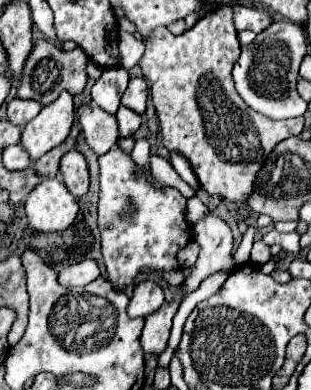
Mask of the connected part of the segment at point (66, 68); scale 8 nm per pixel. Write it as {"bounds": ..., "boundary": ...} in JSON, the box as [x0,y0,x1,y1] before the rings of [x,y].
{"bounds":[17,40,87,106],"boundary":[[[39,40],[23,68],[23,80],[17,88],[17,98],[29,98],[37,100],[41,106],[47,106],[59,98],[63,90],[67,90],[71,96],[77,96],[83,92],[87,84],[87,74],[85,74],[85,64],[87,64],[87,54],[83,50],[75,48],[73,52],[65,52],[59,46],[51,44],[49,40]]]}

